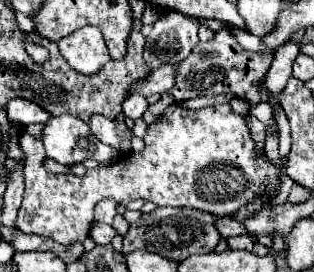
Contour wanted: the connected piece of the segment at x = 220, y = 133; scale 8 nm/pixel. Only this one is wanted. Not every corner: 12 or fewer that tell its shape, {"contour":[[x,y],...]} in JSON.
{"contour":[[229,104],[169,106],[145,148],[85,176],[23,132],[17,228],[83,242],[93,208],[227,216],[277,190]]}

